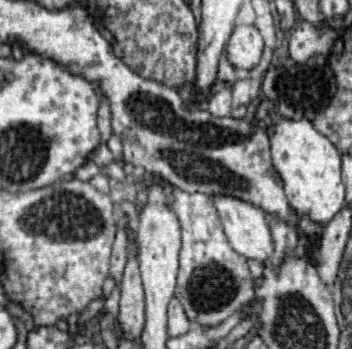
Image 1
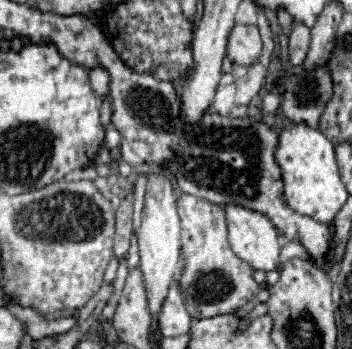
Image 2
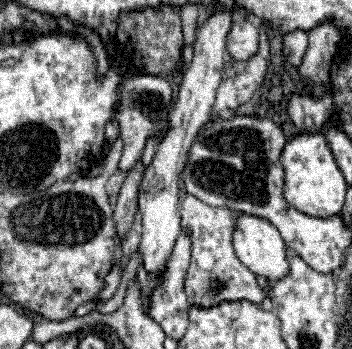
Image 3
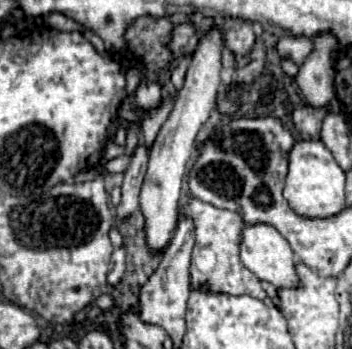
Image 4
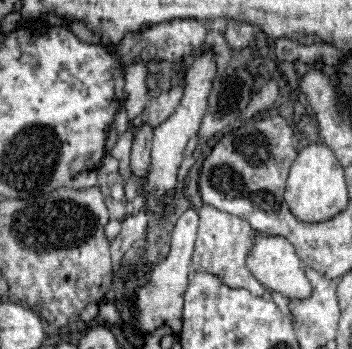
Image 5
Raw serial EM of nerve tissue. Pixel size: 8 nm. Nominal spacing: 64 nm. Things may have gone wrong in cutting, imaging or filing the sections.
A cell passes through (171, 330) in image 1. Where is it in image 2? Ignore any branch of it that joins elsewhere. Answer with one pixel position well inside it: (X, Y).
(175, 321)

